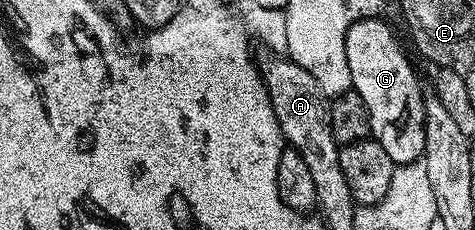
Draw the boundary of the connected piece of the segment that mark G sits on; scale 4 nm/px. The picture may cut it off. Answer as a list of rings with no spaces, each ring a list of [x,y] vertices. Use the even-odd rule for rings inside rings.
[[[382,16],[365,18],[348,28],[348,72],[352,72],[352,89],[364,100],[364,108],[368,108],[374,141],[388,152],[388,156],[392,156],[396,164],[416,162],[426,152],[424,87],[418,83],[418,76],[401,40],[384,19]]]

